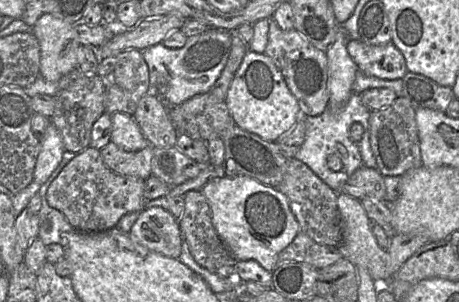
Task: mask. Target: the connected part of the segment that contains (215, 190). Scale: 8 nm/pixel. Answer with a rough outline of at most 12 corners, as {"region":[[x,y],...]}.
{"region":[[248,176],[206,183],[237,261],[273,272],[300,232],[288,198]]}

